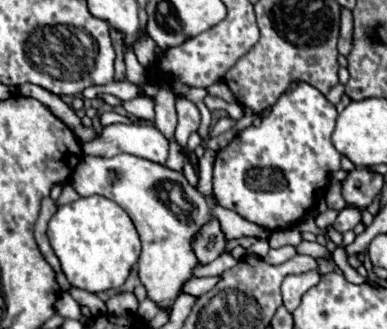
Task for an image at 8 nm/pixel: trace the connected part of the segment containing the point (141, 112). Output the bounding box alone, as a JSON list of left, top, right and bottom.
[116,94,156,120]

